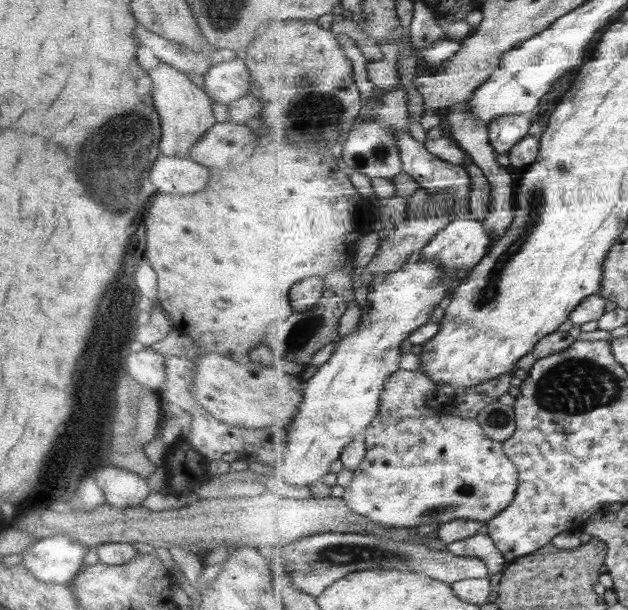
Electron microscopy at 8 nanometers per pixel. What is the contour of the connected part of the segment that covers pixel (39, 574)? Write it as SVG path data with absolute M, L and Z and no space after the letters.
M59 534L51 538L36 540L22 553L21 563L37 580L70 585L75 575L84 567L83 556L87 550L88 547L75 541L75 538Z

